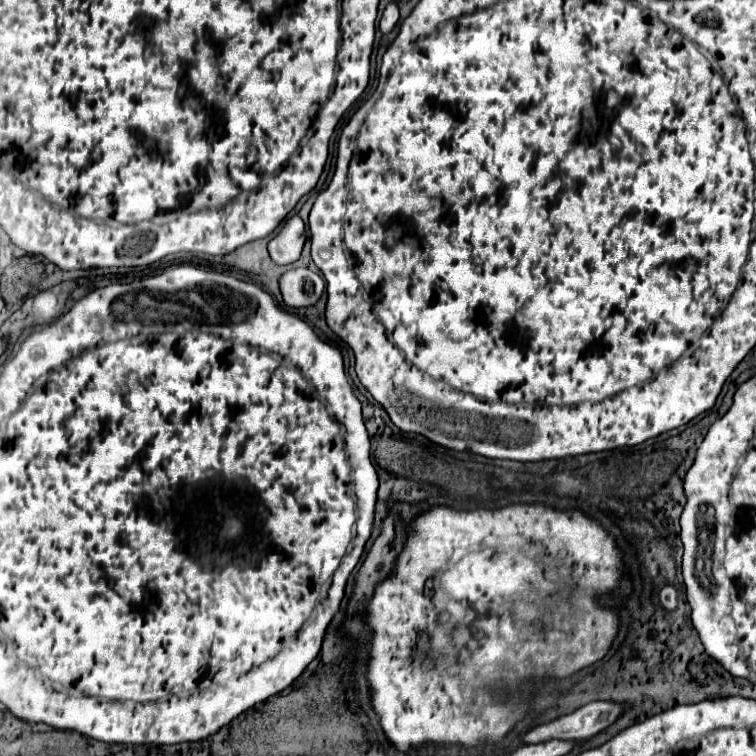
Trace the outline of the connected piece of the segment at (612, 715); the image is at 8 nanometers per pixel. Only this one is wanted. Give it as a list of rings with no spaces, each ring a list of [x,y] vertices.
[[[591,702],[553,722],[539,724],[523,736],[523,744],[541,744],[547,740],[587,740],[617,720],[623,706],[615,702]]]

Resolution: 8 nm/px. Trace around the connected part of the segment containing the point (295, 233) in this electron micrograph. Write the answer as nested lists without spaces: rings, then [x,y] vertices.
[[[299,216],[289,218],[269,242],[269,254],[275,264],[293,264],[305,244],[305,226]]]

